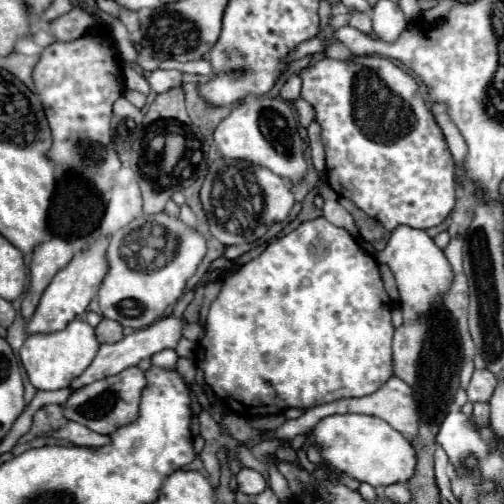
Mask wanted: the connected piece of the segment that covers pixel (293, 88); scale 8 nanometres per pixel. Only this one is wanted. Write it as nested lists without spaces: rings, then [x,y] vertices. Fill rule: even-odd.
[[[296,73],[288,75],[286,83],[284,83],[282,89],[280,89],[280,97],[282,97],[284,101],[294,101],[296,97],[300,97],[300,77],[298,77]]]

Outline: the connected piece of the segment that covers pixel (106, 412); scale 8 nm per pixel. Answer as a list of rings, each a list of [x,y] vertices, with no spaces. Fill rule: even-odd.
[[[138,367],[124,369],[118,375],[112,375],[76,389],[70,395],[70,399],[64,403],[64,417],[86,425],[96,433],[108,435],[116,431],[118,427],[130,425],[132,421],[138,419],[138,403],[140,403],[140,393],[144,391],[144,387],[146,387],[146,377]]]

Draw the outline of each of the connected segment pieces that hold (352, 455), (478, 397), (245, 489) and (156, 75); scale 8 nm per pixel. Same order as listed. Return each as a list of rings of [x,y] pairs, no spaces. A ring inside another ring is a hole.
[[[330,415],[322,419],[314,429],[316,445],[326,461],[330,461],[338,471],[348,473],[358,481],[366,481],[372,487],[386,487],[392,483],[406,483],[414,477],[416,469],[416,449],[412,443],[392,429],[386,421],[370,415]]]
[[[486,367],[484,369],[474,369],[474,375],[470,379],[470,385],[466,389],[468,393],[468,399],[472,403],[476,401],[488,401],[490,399],[490,393],[494,391],[494,373],[490,373]]]
[[[246,467],[240,469],[236,479],[238,479],[238,489],[242,493],[250,495],[250,497],[254,497],[254,495],[258,495],[258,493],[262,493],[266,489],[264,477],[258,471],[254,471],[254,469],[246,469]]]
[[[156,69],[152,71],[152,75],[148,77],[150,87],[156,93],[164,93],[172,87],[180,87],[182,85],[182,71],[164,71],[164,69]]]

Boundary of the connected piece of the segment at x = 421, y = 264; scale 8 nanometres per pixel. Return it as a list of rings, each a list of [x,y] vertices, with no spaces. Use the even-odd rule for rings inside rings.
[[[400,225],[398,229],[392,231],[392,237],[386,249],[376,253],[376,259],[378,263],[386,263],[394,273],[394,279],[400,291],[400,307],[404,313],[404,323],[396,329],[394,341],[392,341],[392,369],[396,377],[406,381],[408,385],[414,385],[416,365],[420,361],[424,341],[430,333],[430,313],[434,305],[442,301],[450,291],[454,273],[442,249],[436,247],[436,243],[426,235],[426,231],[410,229],[406,225]]]

